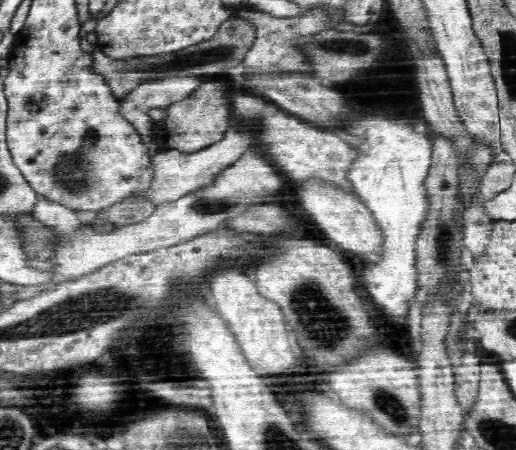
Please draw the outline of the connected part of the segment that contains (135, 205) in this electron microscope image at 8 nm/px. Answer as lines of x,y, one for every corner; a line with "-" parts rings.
125,199
123,203
117,203
105,209
103,213
99,213
96,219
108,221
118,228
125,224
139,223
150,216
156,207
148,199

